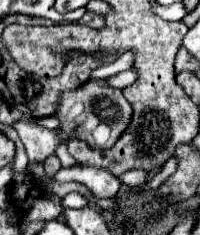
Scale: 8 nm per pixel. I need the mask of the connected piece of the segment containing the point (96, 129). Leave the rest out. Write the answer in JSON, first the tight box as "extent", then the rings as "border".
{"extent":[56,80,132,148],"border":[[[98,80],[86,82],[78,90],[64,92],[56,116],[64,116],[62,130],[72,134],[74,138],[86,140],[92,148],[112,148],[112,144],[116,144],[116,140],[124,134],[132,120],[132,106],[122,96],[122,90],[108,88],[102,80]]]}

